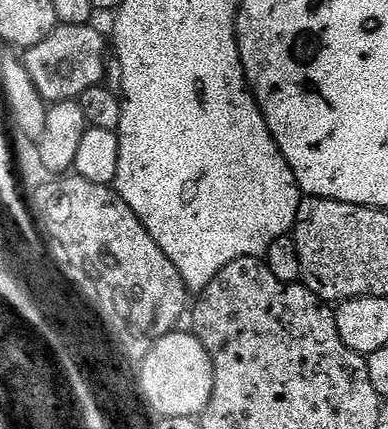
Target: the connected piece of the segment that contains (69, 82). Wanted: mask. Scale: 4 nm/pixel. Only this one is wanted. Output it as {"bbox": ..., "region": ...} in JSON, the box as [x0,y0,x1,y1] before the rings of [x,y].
{"bbox":[22,24,110,102],"region":[[[57,24],[55,31],[46,35],[42,43],[23,50],[22,60],[34,87],[44,96],[45,102],[74,101],[90,87],[101,84],[104,77],[104,60],[110,57],[110,45],[95,29],[95,24],[62,25]]]}

